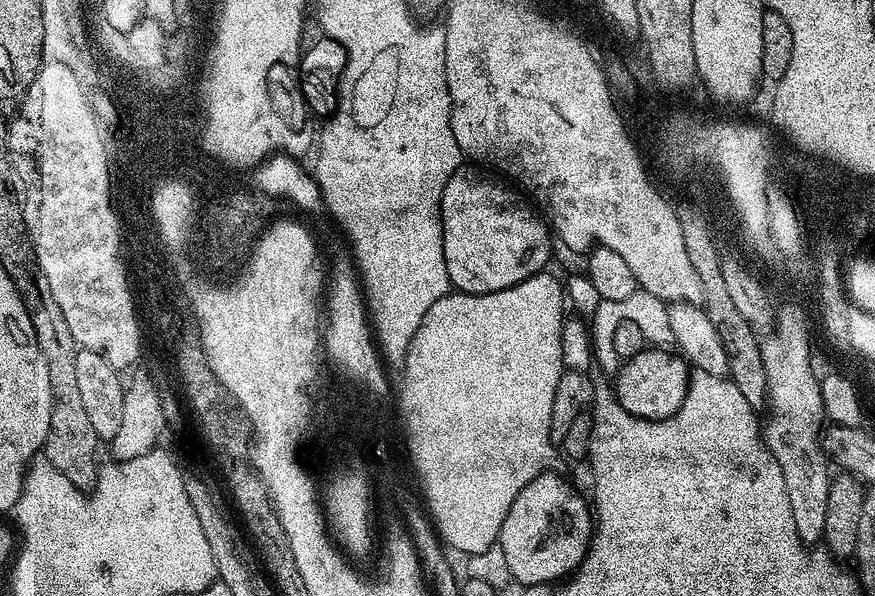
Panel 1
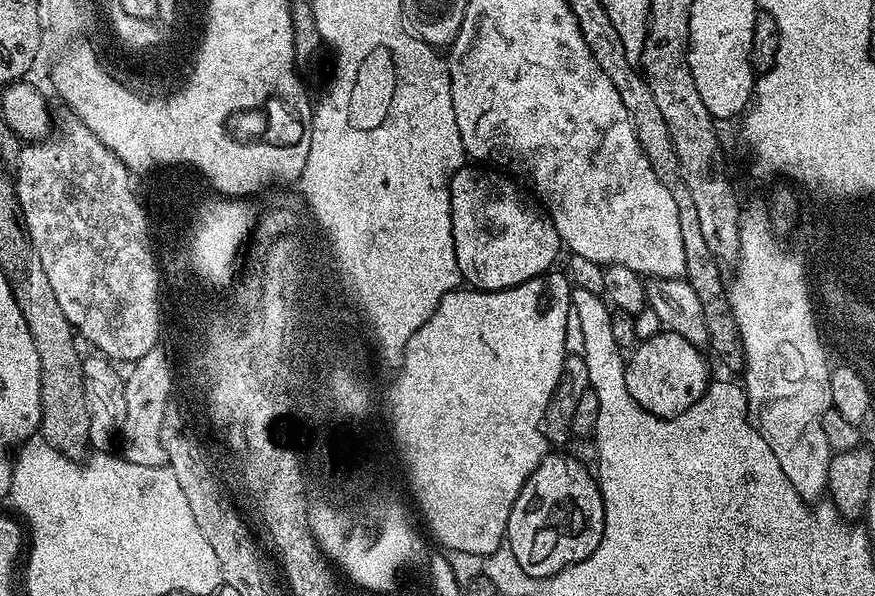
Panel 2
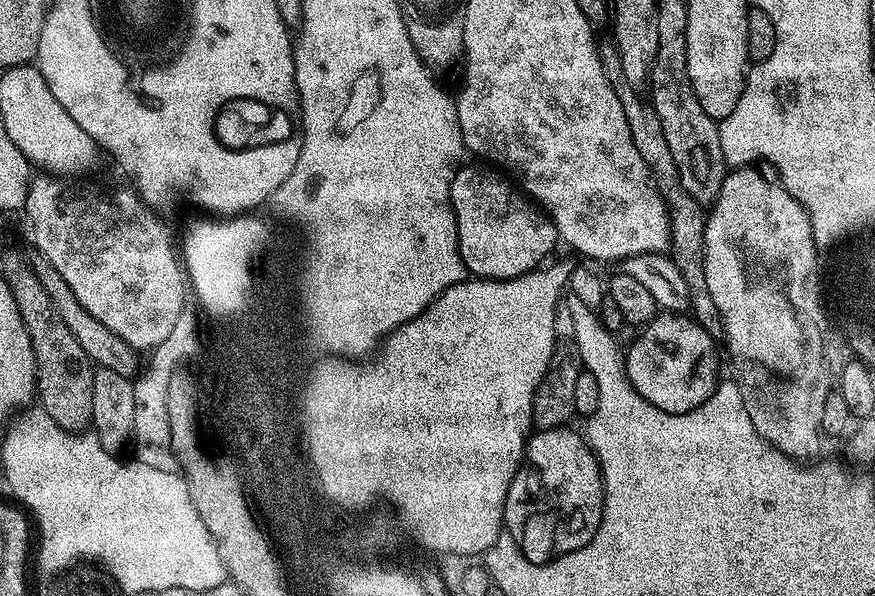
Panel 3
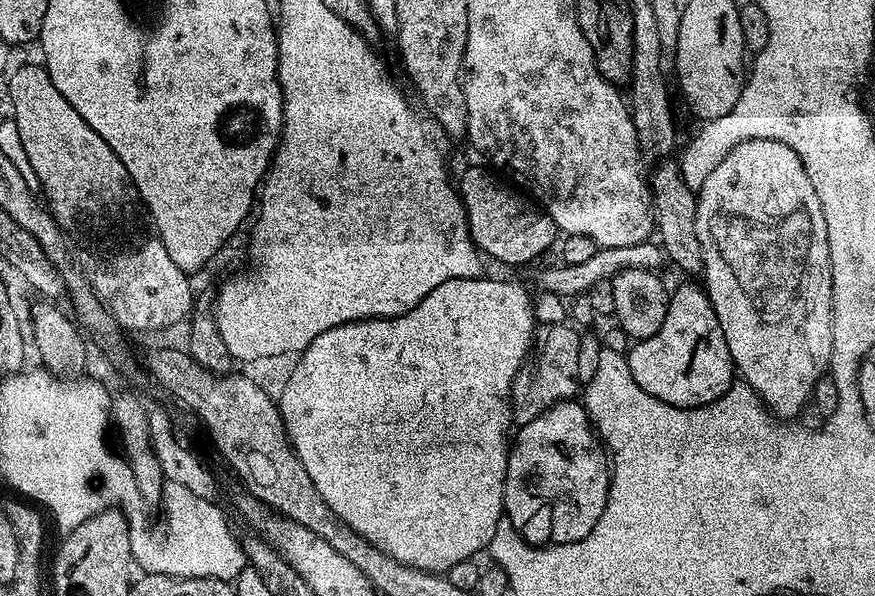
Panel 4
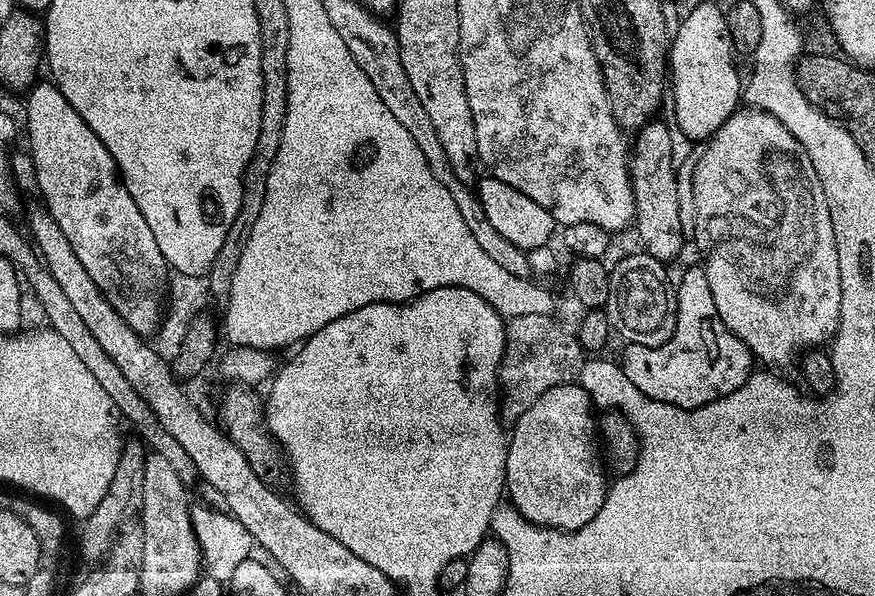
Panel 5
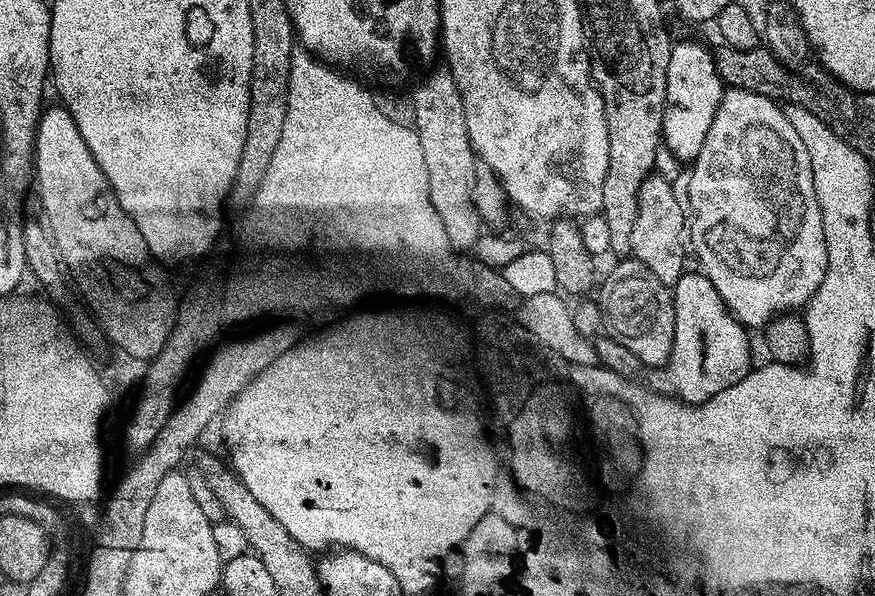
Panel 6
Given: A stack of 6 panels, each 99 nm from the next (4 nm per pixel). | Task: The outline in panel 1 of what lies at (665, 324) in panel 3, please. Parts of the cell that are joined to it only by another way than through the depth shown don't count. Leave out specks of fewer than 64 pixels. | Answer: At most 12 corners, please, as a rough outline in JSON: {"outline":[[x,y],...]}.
{"outline":[[645,346],[614,376],[616,402],[669,420],[688,393],[684,356]]}

